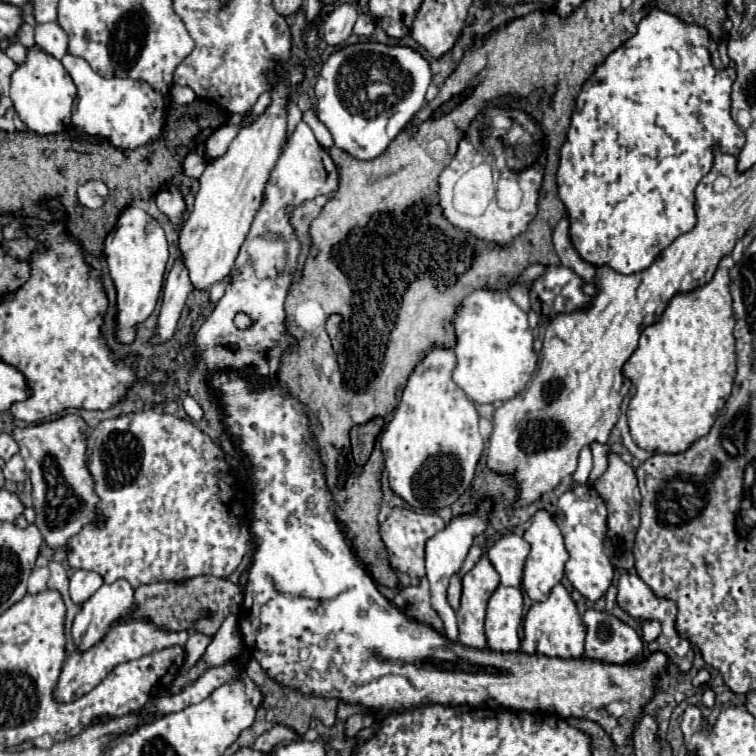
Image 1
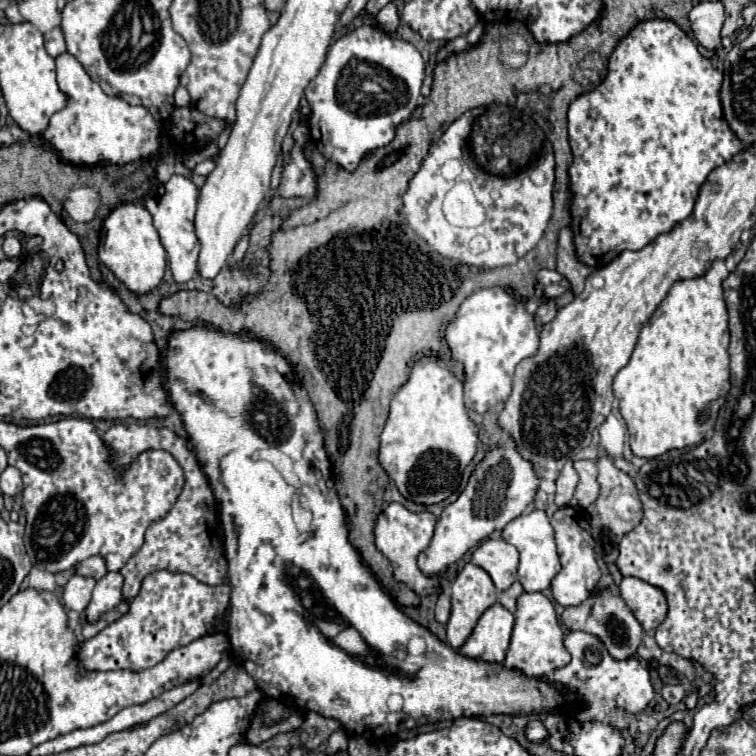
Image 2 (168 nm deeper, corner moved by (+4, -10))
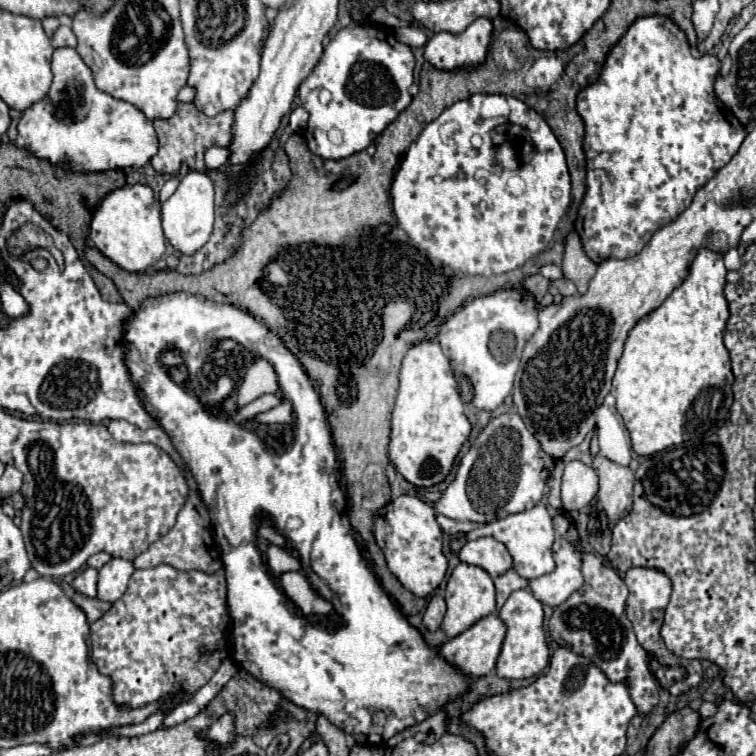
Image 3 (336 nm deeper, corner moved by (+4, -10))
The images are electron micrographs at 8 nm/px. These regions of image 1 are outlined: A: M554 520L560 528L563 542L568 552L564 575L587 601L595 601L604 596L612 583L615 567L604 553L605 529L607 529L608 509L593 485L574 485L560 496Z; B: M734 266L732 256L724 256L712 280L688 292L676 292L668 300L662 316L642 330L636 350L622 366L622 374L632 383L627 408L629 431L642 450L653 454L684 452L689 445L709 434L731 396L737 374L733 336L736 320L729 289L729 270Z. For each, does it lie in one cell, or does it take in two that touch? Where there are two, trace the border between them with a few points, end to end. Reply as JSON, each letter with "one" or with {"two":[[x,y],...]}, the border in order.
{"A":"one","B":"one"}

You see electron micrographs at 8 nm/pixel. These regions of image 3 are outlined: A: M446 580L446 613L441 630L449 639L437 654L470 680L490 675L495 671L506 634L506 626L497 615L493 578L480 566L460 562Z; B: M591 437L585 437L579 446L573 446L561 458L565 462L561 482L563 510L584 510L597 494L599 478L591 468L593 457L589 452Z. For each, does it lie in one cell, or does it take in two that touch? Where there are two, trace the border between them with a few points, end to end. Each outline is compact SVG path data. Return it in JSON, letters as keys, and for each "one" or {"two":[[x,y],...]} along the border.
{"A":{"two":[[496,615],[493,613],[485,615],[449,639]]},"B":{"two":[[565,463],[572,459],[579,459],[590,466]]}}

